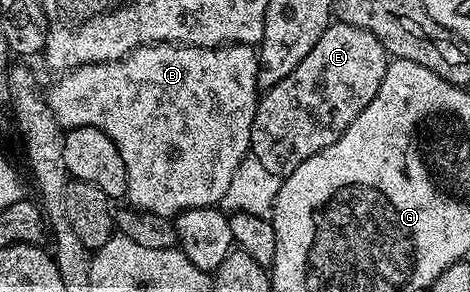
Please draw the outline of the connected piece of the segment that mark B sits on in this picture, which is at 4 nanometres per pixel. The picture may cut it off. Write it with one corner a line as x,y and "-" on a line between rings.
154,42
151,46
141,46
132,53
125,54
120,60
78,66
74,70
63,73
50,90
45,91
46,103
52,108
56,120
63,128
91,126
100,128
110,137
112,144
120,148
120,157
124,160
124,168
128,168
128,188
125,201
135,210
143,210
161,218
173,219
185,210
195,210
205,206
217,207
221,203
224,192
228,192
228,183
236,173
236,168
250,154
250,137
252,136
252,120
256,116
256,108
260,97
258,85
258,55
254,46
184,46
176,42

